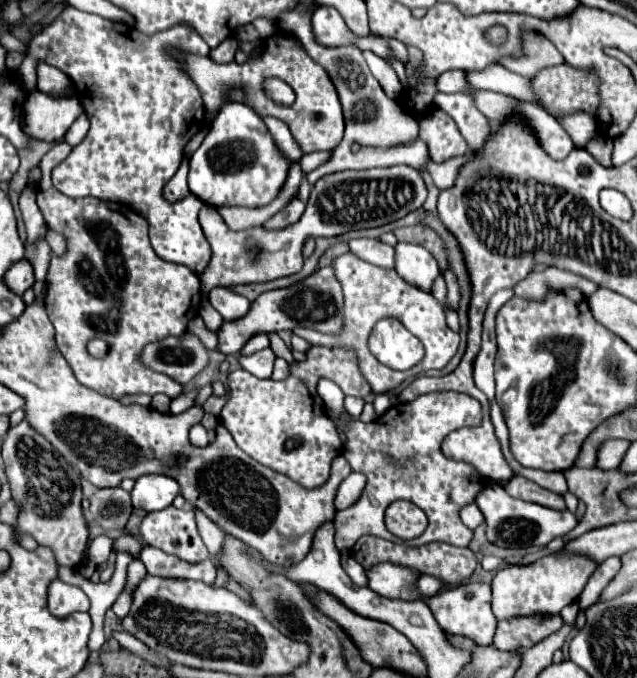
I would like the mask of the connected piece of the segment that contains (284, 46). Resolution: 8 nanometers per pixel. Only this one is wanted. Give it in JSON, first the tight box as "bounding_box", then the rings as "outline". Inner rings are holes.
{"bounding_box":[167,34,345,152],"outline":[[[273,34],[271,38],[263,40],[261,54],[249,58],[243,64],[217,64],[209,56],[185,54],[179,50],[167,52],[181,62],[183,72],[195,82],[203,96],[207,112],[217,112],[221,106],[229,102],[227,92],[233,88],[241,88],[245,92],[245,104],[253,108],[259,116],[275,116],[283,120],[303,152],[331,151],[342,140],[345,122],[337,90],[327,70],[305,54],[307,50],[297,38],[291,38],[287,34]],[[266,77],[280,78],[291,84],[291,88],[295,90],[295,102],[291,106],[283,106],[269,99],[263,91],[263,81]]]}

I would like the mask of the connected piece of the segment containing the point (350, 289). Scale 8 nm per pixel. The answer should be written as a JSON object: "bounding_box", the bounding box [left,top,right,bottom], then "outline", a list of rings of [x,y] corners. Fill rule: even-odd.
{"bounding_box":[293,254,459,394],"outline":[[[343,254],[333,262],[335,274],[345,290],[345,316],[343,316],[343,328],[339,334],[321,334],[317,330],[309,328],[295,328],[293,332],[305,338],[309,344],[321,344],[321,346],[351,346],[359,354],[359,366],[363,370],[363,376],[371,384],[375,394],[387,394],[393,392],[397,386],[401,386],[407,378],[415,378],[427,370],[439,370],[449,364],[449,360],[455,356],[459,346],[459,334],[455,334],[447,322],[443,306],[429,294],[423,292],[411,284],[407,284],[395,270],[385,270],[379,266],[373,266],[355,254]],[[383,318],[395,318],[399,320],[409,332],[413,332],[425,346],[425,358],[419,362],[419,366],[407,370],[407,372],[395,372],[371,354],[367,346],[369,332],[373,326]]]}

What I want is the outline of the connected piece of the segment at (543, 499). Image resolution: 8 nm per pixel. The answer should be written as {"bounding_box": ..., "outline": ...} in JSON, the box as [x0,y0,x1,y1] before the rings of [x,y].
{"bounding_box":[511,476,565,510],"outline":[[[515,476],[511,482],[511,496],[525,500],[525,502],[535,502],[535,504],[543,504],[555,510],[563,510],[565,508],[565,500],[561,494],[555,494],[551,490],[545,490],[541,486],[537,486],[533,480],[527,480],[523,476]]]}

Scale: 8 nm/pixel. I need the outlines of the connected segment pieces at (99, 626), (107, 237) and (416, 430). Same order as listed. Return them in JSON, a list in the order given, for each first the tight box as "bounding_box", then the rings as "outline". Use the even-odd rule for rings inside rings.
[{"bounding_box":[59,552,133,652],"outline":[[[119,552],[117,554],[115,574],[107,584],[93,584],[87,578],[83,578],[77,570],[63,568],[63,566],[59,568],[59,578],[69,582],[69,584],[79,586],[87,594],[87,598],[91,602],[91,610],[89,610],[91,620],[93,620],[93,632],[91,632],[91,638],[89,638],[89,650],[91,652],[99,650],[105,644],[105,632],[103,632],[105,612],[113,606],[113,602],[119,596],[119,590],[123,588],[123,578],[125,578],[125,572],[127,572],[127,566],[129,566],[131,560],[133,560],[131,554]]]},{"bounding_box":[37,142,201,400],"outline":[[[57,142],[41,160],[41,182],[37,192],[37,204],[49,228],[69,238],[69,248],[63,258],[53,256],[47,272],[47,296],[45,306],[49,320],[57,330],[57,346],[63,358],[71,366],[75,378],[83,386],[97,390],[103,396],[119,400],[123,394],[165,394],[171,400],[183,392],[183,386],[165,374],[147,368],[141,362],[141,352],[147,344],[159,342],[167,336],[181,336],[187,330],[189,316],[199,313],[201,282],[191,268],[161,260],[149,244],[149,224],[143,216],[123,204],[111,204],[97,198],[69,198],[51,184],[51,170],[63,162],[71,152],[67,142]],[[91,338],[103,338],[109,344],[109,354],[95,360],[87,354],[87,342]]]},{"bounding_box":[335,392,489,552],"outline":[[[435,392],[423,394],[413,402],[395,402],[371,424],[363,424],[361,420],[351,418],[343,456],[353,472],[365,474],[367,486],[353,506],[337,512],[335,516],[335,542],[339,552],[349,552],[365,534],[401,542],[401,538],[389,534],[383,522],[387,506],[395,500],[413,502],[427,514],[429,520],[427,530],[419,538],[413,538],[405,544],[421,546],[427,542],[447,542],[453,546],[469,546],[473,540],[473,530],[461,522],[459,512],[463,506],[475,502],[475,496],[489,486],[489,480],[471,464],[449,462],[449,458],[445,458],[441,452],[441,442],[453,430],[463,426],[473,428],[479,424],[479,400],[461,392]]]}]

